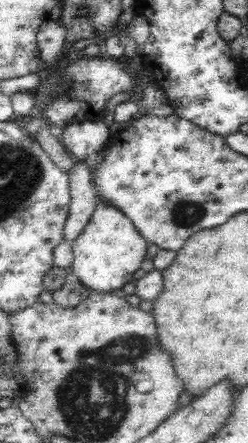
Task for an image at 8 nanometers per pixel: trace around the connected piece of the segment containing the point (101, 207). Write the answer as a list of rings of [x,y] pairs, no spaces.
[[[97,198],[94,217],[84,228],[84,232],[72,242],[73,261],[69,268],[71,278],[76,278],[91,292],[115,293],[134,280],[134,274],[146,260],[148,246],[149,243],[136,231],[132,222],[120,213],[120,210],[116,210],[115,206],[108,206],[106,202]]]

